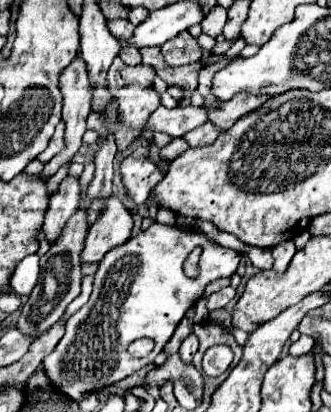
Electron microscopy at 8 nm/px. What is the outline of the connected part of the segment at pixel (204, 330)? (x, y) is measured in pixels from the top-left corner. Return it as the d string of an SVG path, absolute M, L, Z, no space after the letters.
M206 318L206 320L202 320L200 324L194 324L194 334L198 336L199 340L198 352L196 352L196 356L194 356L194 366L196 366L198 370L202 370L204 352L206 352L210 346L216 346L216 344L226 344L226 346L232 348L232 352L234 352L233 358L235 358L232 364L238 364L242 358L243 349L236 344L236 340L234 340L232 334L222 334L222 328L220 328L218 322Z

